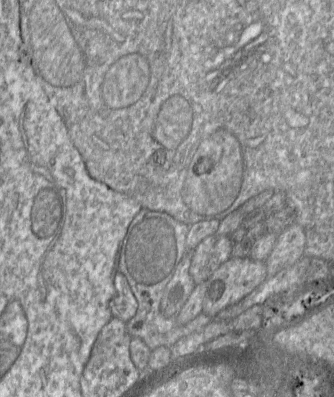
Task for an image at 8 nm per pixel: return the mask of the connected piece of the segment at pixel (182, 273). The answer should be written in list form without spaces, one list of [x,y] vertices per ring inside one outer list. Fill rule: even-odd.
[[[186,247],[185,254],[165,286],[160,311],[166,317],[177,316],[196,285],[189,273],[193,250]]]

